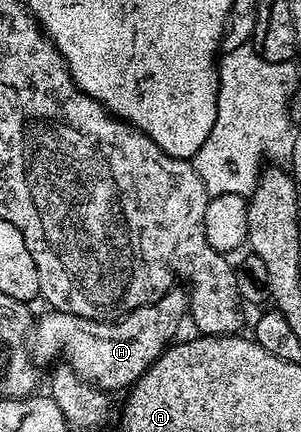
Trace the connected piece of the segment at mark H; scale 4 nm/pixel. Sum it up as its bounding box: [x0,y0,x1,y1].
[32,287,189,391]

